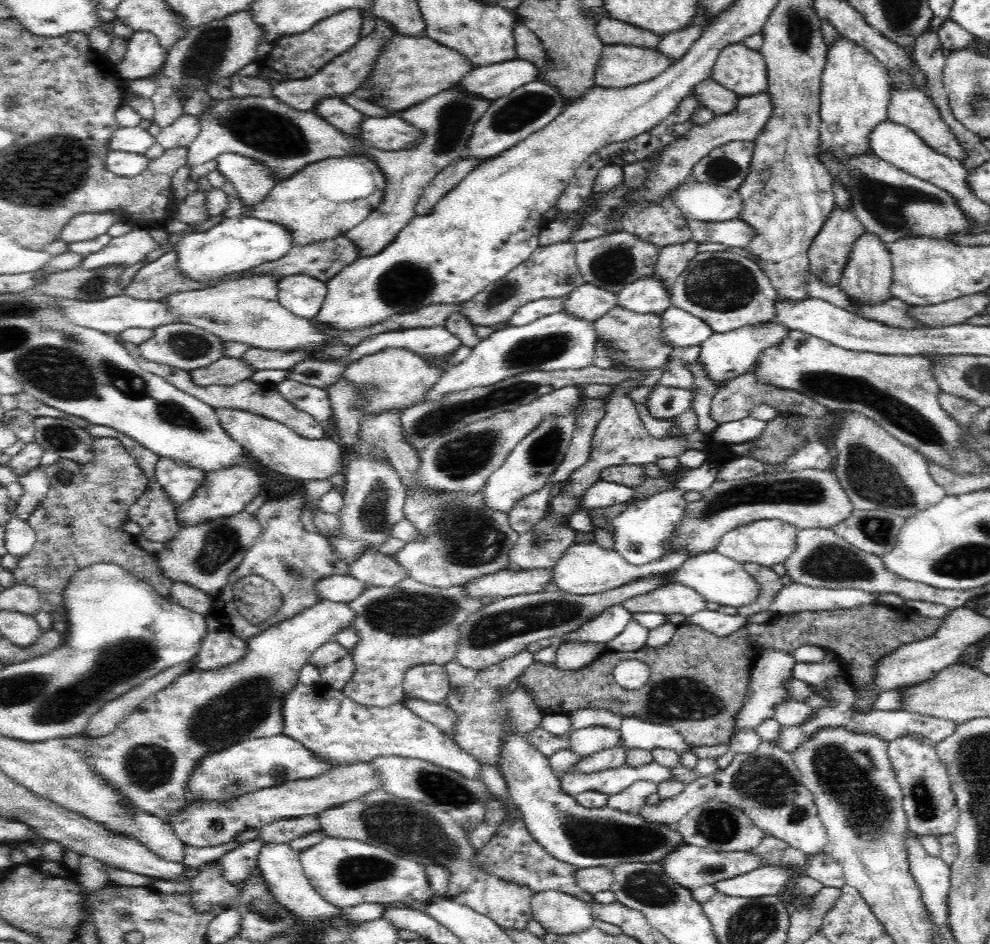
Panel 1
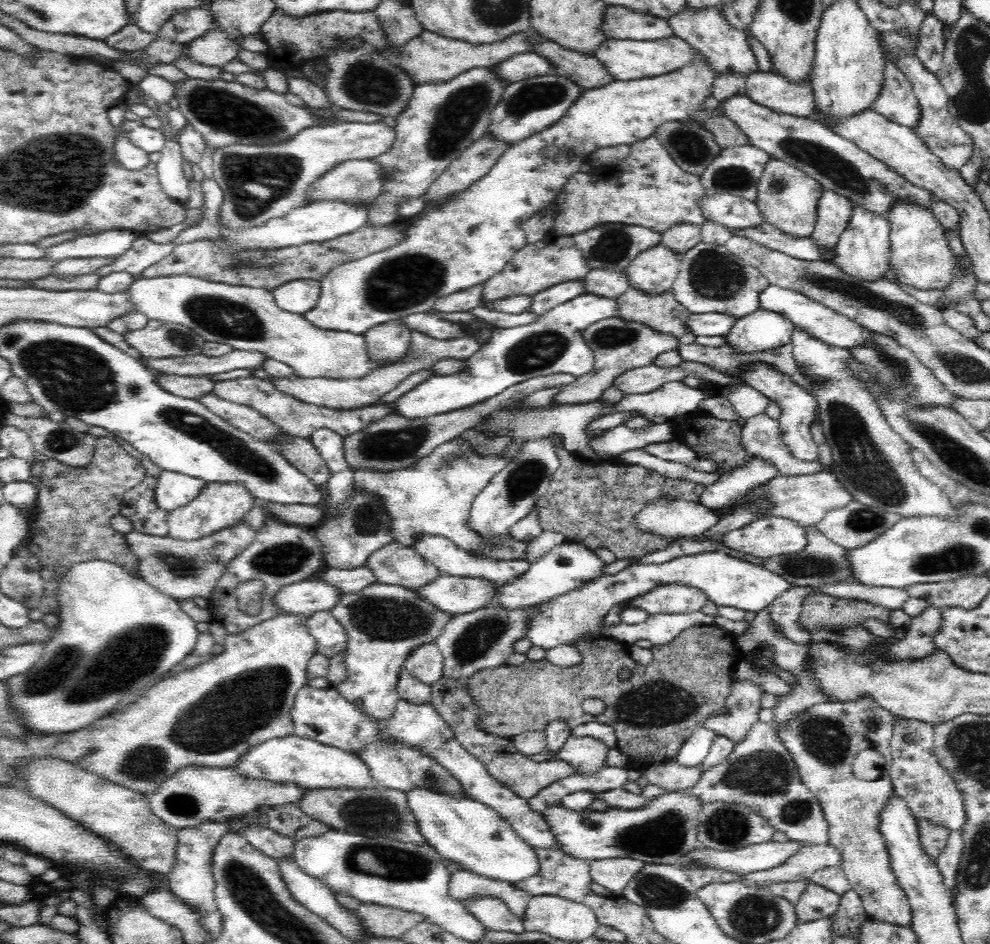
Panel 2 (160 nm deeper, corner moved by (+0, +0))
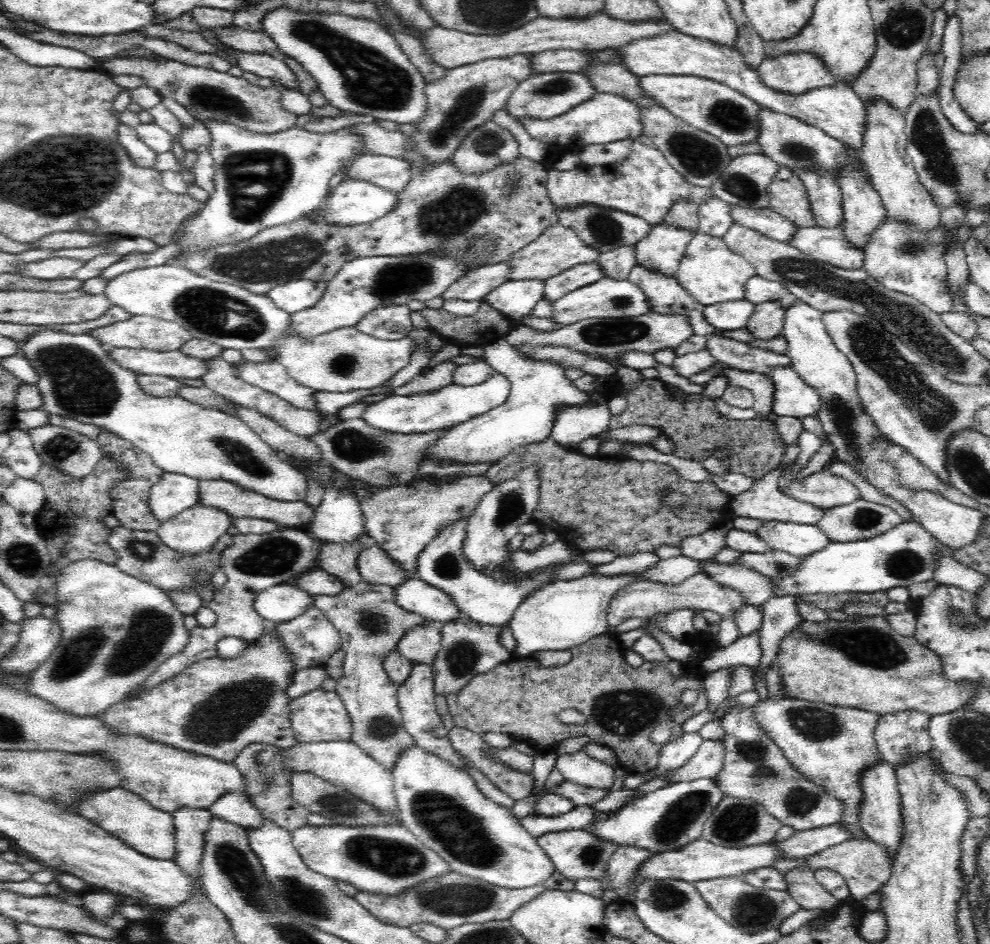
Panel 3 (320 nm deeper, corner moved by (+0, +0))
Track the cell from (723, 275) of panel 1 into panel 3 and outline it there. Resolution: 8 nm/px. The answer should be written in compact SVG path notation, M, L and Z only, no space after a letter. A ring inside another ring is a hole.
M698 230L690 240L674 275L688 295L694 297L706 308L714 304L732 302L732 300L748 300L745 284L752 276L758 274L744 257L728 248L723 237L704 234Z

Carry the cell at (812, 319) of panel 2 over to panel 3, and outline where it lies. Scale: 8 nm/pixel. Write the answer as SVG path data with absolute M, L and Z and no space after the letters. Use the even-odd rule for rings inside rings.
M754 275L745 284L746 297L755 306L766 302L781 302L783 308L788 310L798 302L798 298L791 294L784 285L778 281L768 280L760 275Z

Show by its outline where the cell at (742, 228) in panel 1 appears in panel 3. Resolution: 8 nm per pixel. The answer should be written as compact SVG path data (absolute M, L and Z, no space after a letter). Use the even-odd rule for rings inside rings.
M841 225L836 228L800 227L788 243L821 263L846 270L863 268L865 252L848 243Z

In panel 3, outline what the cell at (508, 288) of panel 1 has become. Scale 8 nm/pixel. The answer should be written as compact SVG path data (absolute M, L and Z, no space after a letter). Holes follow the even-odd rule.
M558 222L546 228L534 242L527 244L526 247L516 251L508 258L508 263L512 267L512 272L510 272L508 279L526 280L540 278L545 282L547 278L560 274L578 263L596 261L600 255L600 251L596 247L582 242L578 233L571 228L562 226Z

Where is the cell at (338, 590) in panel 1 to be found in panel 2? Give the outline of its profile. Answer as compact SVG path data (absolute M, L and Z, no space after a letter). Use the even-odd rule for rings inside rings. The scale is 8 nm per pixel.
M315 578L284 585L271 598L280 615L329 611L339 600L341 592L331 584Z

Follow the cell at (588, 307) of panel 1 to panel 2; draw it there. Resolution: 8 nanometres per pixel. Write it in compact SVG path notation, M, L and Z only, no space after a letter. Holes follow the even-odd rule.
M595 268L584 278L584 290L586 294L604 296L616 300L626 293L630 286L630 279L626 271L616 269Z

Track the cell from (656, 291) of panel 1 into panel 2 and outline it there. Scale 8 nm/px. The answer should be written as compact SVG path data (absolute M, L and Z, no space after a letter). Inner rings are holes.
M658 244L644 249L625 268L630 285L647 294L673 291L674 281L680 270L682 255Z

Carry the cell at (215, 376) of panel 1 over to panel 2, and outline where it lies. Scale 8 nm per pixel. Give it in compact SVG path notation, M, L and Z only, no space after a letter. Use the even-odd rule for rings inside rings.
M160 374L155 376L160 388L166 392L171 392L176 396L184 398L198 399L213 390L216 382L212 381L213 376L192 377Z

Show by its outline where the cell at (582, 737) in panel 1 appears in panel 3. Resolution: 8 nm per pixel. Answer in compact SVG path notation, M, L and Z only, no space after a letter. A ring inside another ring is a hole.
M581 750L557 756L555 767L565 780L591 788L610 789L616 780L615 767L588 756Z

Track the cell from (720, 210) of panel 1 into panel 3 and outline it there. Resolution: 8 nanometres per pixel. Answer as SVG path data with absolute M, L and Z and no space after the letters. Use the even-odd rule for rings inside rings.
M730 206L730 217L734 223L752 228L768 238L788 244L794 234L798 232L798 225L782 216L774 209L768 208L742 208Z

